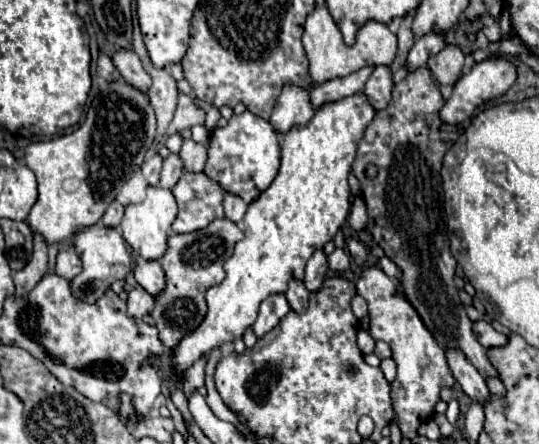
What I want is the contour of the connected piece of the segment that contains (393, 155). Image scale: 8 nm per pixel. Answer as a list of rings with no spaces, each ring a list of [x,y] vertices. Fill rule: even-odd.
[[[428,68],[410,72],[400,84],[394,86],[390,104],[376,112],[364,132],[362,142],[358,144],[352,172],[360,180],[368,210],[366,230],[370,230],[374,242],[402,270],[398,292],[412,304],[440,348],[460,348],[484,378],[500,378],[488,360],[486,348],[478,344],[472,332],[472,320],[468,318],[454,284],[456,260],[450,252],[444,220],[440,168],[444,154],[458,138],[458,128],[444,126],[442,132],[438,114],[444,106],[444,98],[436,86],[438,84],[432,80]],[[368,164],[378,168],[376,178],[366,176]]]

